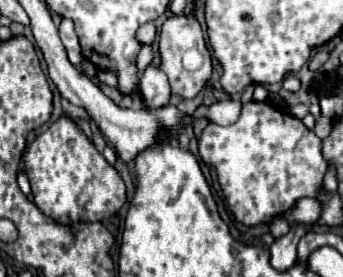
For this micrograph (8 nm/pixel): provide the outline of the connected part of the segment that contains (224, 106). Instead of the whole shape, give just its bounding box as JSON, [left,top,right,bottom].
[193,99,241,125]

